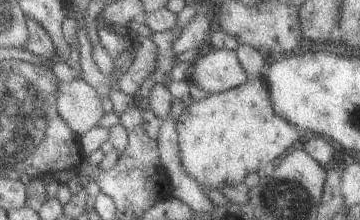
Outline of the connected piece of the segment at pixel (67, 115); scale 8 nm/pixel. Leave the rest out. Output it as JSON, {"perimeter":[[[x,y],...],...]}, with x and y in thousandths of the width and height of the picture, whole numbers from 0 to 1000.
{"perimeter":[[[228,359],[161,368],[153,418],[153,495],[189,582],[217,623],[267,573],[272,545],[297,505],[292,450],[272,441],[267,414]]]}

